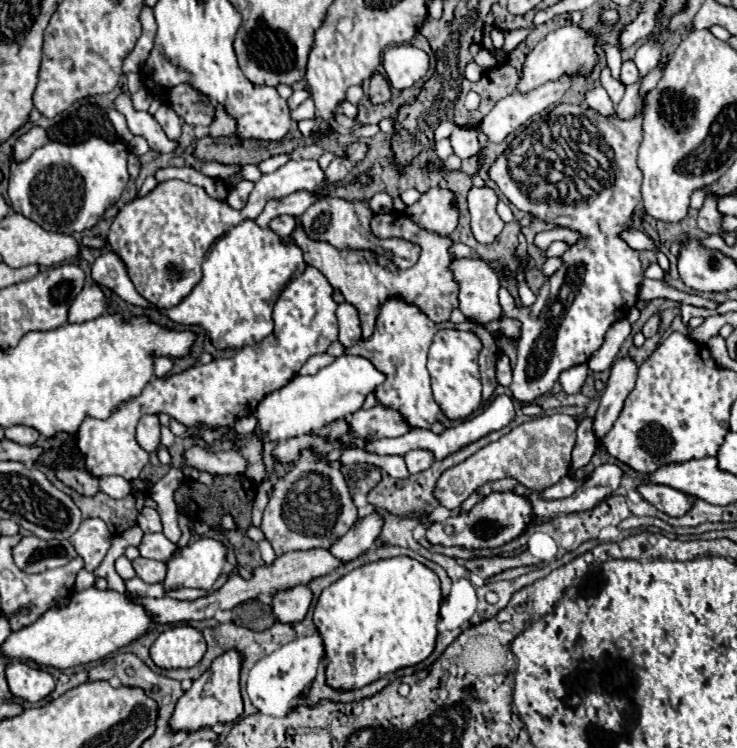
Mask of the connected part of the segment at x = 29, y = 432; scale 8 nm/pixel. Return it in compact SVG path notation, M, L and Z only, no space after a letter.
M12 426L12 428L6 428L4 430L4 436L16 444L26 444L26 446L32 446L36 444L38 440L38 432L34 428L28 428L28 426Z

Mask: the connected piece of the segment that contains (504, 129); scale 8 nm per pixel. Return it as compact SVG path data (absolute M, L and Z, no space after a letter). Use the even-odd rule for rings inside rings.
M560 76L558 80L546 82L544 86L528 94L510 94L496 102L496 106L480 122L480 130L490 138L490 142L502 142L510 132L522 126L530 116L540 114L548 106L560 102L562 94L570 88L572 78Z

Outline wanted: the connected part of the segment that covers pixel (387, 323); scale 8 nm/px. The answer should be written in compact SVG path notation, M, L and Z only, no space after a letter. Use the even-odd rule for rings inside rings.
M386 300L376 320L372 338L360 340L346 350L348 354L368 358L386 376L386 382L374 390L376 402L380 406L398 410L410 428L430 428L434 422L442 422L446 428L452 428L456 424L450 422L434 402L430 374L426 370L426 352L438 330L440 326L428 320L428 316L424 316L416 306L404 304L402 300Z

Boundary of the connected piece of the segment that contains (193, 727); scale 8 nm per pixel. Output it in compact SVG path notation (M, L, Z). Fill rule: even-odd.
M224 652L212 666L192 682L192 688L176 702L170 716L170 728L174 732L196 732L200 728L210 728L216 724L234 722L242 716L242 696L240 696L240 656L236 652Z

